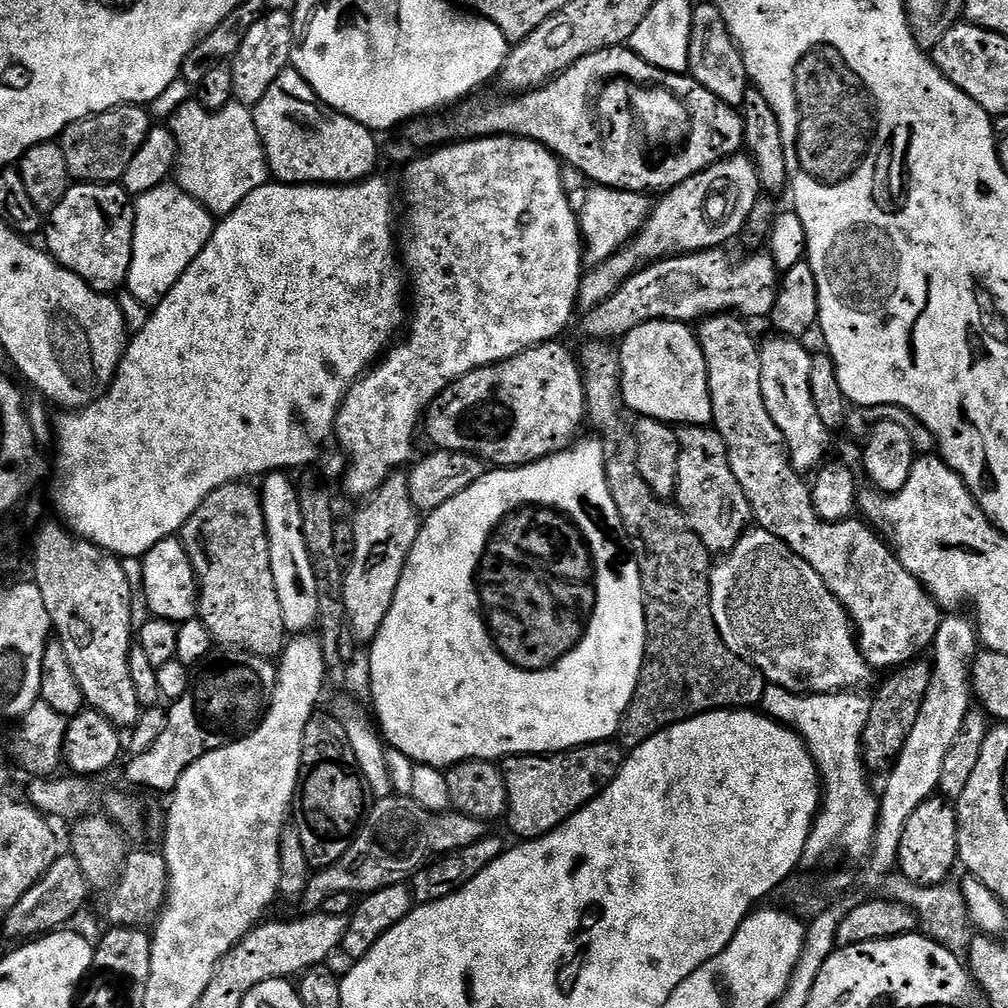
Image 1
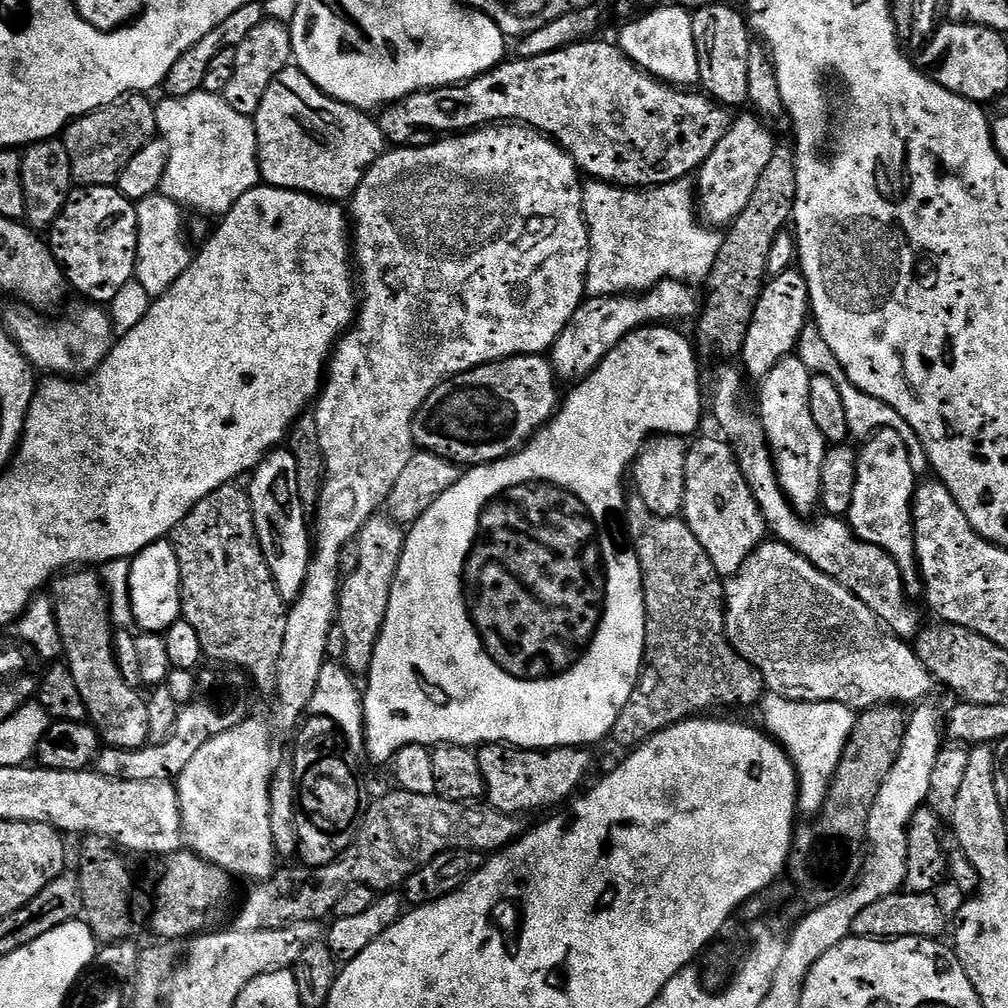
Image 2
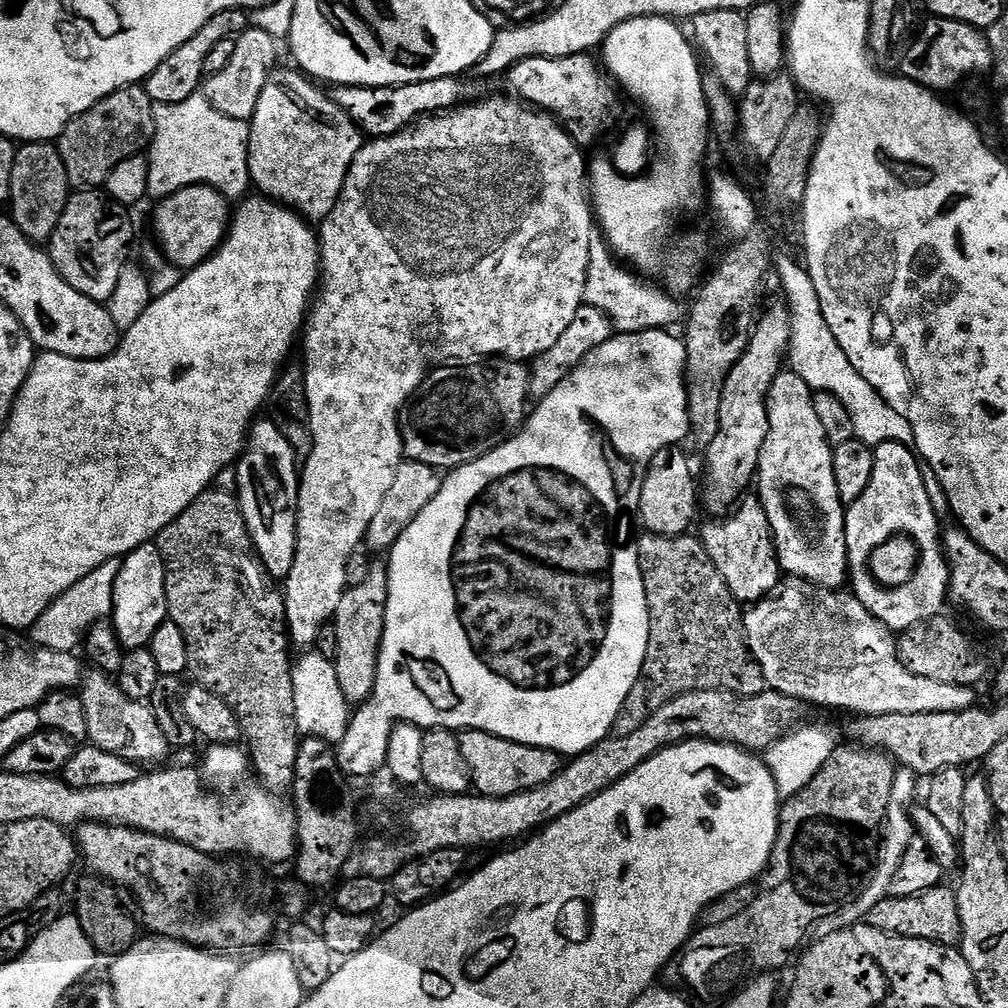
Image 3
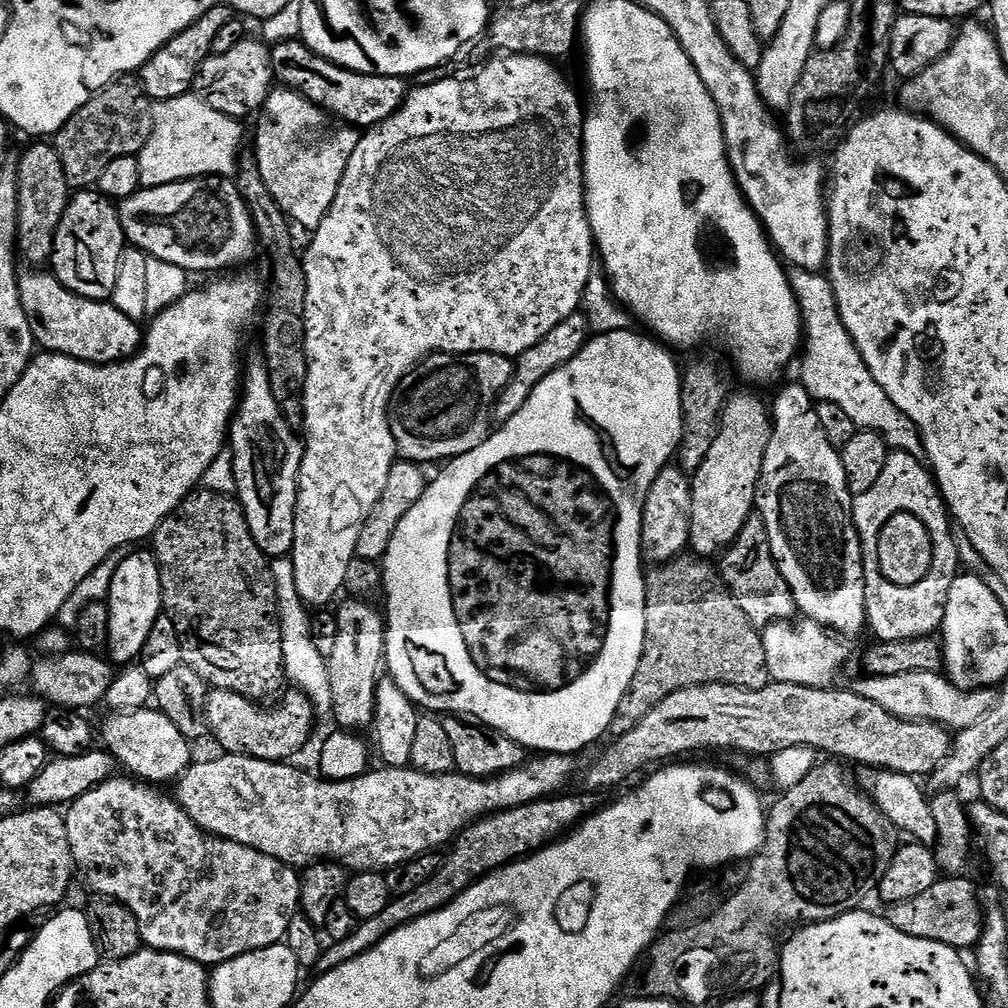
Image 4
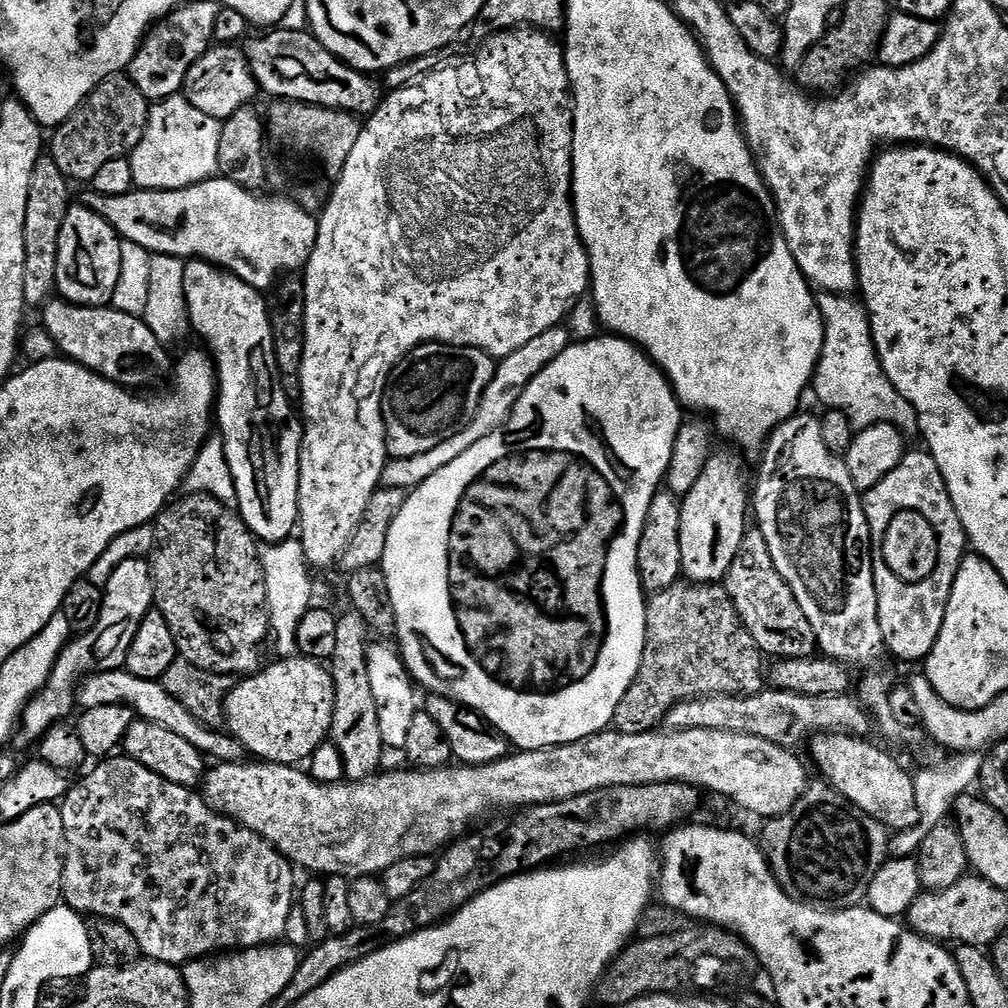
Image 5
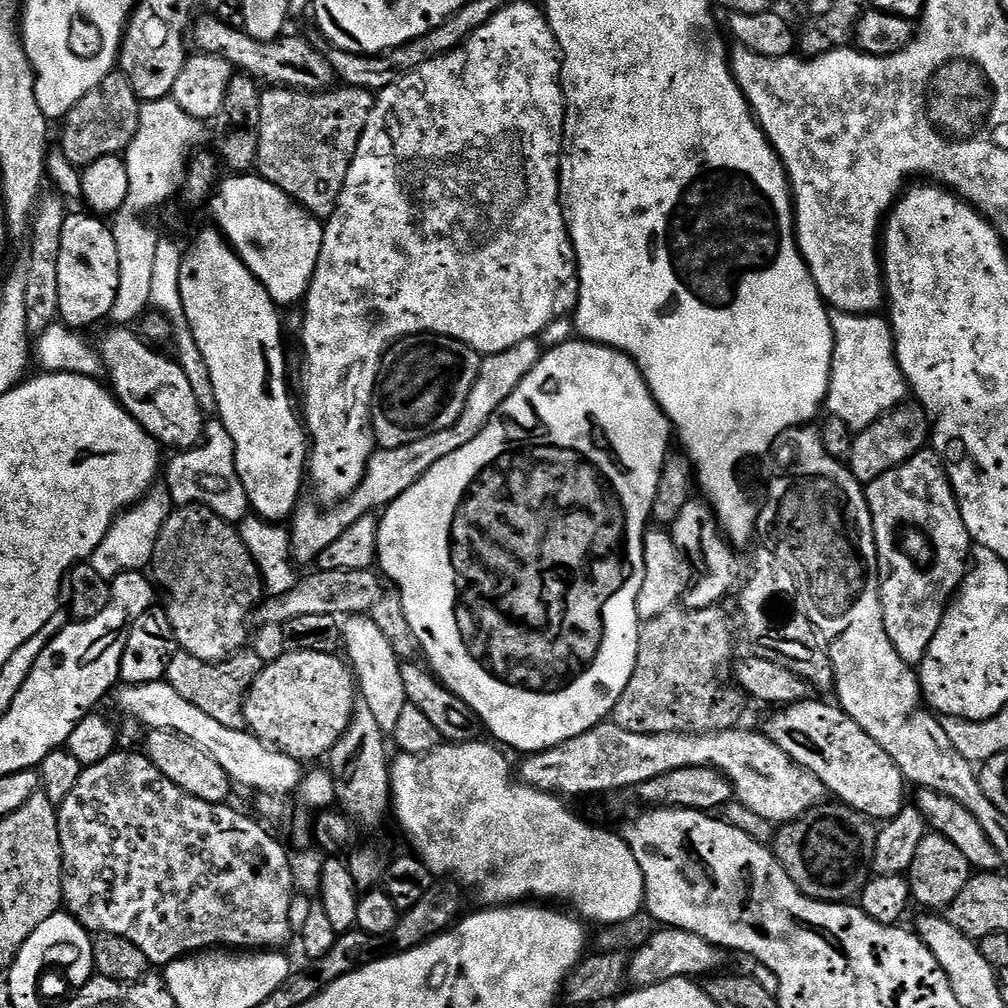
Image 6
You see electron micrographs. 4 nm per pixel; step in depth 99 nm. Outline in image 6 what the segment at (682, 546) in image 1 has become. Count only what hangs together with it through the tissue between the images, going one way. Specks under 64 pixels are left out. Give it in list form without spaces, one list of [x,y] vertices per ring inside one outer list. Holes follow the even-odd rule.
[[[677,606],[666,614],[658,614],[658,618],[647,621],[641,627],[638,642],[638,658],[634,662],[634,674],[630,674],[630,682],[626,682],[626,690],[622,690],[622,698],[612,708],[611,723],[622,726],[622,730],[630,730],[634,734],[666,734],[667,732],[725,732],[741,723],[744,711],[750,705],[739,686],[729,682],[724,685],[720,681],[720,667],[731,661],[732,656],[732,624],[723,612],[723,607],[690,608]]]

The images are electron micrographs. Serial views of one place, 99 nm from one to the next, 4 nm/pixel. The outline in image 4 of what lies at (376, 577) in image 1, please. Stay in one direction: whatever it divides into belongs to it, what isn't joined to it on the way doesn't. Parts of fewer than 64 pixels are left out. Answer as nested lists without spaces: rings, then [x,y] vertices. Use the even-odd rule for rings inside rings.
[[[348,598],[341,608],[335,609],[338,618],[338,643],[334,654],[326,659],[330,670],[330,692],[332,694],[331,715],[341,729],[371,729],[376,719],[376,691],[386,668],[384,647],[386,646],[386,620],[376,608],[363,604],[363,599]]]

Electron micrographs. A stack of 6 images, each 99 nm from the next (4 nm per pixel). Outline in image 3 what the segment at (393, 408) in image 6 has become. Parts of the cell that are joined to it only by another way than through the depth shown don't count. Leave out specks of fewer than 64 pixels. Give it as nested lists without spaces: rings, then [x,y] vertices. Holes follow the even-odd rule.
[[[484,358],[479,362],[433,368],[400,414],[400,437],[404,439],[405,457],[413,464],[425,464],[437,470],[460,468],[482,458],[523,428],[530,412],[529,386],[529,365],[519,360]]]

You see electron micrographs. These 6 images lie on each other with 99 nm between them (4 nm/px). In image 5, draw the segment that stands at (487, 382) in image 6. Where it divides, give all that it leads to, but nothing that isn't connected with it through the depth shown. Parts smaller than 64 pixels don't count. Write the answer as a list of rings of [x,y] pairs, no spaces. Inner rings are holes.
[[[557,326],[546,330],[546,334],[538,334],[538,338],[526,342],[526,346],[514,350],[514,354],[503,357],[496,365],[494,378],[490,378],[490,386],[486,386],[486,394],[482,394],[482,402],[478,402],[478,410],[474,410],[468,421],[459,425],[453,436],[438,442],[434,450],[426,450],[426,454],[414,454],[412,458],[389,459],[384,467],[383,487],[414,489],[426,482],[426,478],[434,478],[434,474],[438,474],[438,470],[445,466],[450,466],[450,462],[462,458],[462,454],[466,454],[466,450],[470,450],[474,442],[482,442],[482,438],[503,428],[518,398],[522,398],[526,386],[530,386],[530,382],[534,382],[534,378],[538,378],[538,374],[542,374],[542,370],[546,370],[546,366],[550,366],[550,362],[554,362],[554,358],[558,358],[558,354],[562,354],[562,350],[566,350],[571,343],[572,333],[567,327]]]

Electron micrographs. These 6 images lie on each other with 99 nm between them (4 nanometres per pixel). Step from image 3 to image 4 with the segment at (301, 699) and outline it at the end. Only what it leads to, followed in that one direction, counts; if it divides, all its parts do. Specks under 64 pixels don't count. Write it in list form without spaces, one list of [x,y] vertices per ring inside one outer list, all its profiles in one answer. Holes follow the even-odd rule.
[[[276,558],[271,561],[272,577],[276,583],[276,597],[280,599],[280,625],[282,626],[282,658],[284,670],[289,681],[292,680],[299,691],[310,698],[317,713],[328,714],[332,710],[332,694],[330,692],[330,670],[327,659],[318,654],[312,637],[313,613],[298,594],[298,582],[294,582],[294,566],[291,559]]]

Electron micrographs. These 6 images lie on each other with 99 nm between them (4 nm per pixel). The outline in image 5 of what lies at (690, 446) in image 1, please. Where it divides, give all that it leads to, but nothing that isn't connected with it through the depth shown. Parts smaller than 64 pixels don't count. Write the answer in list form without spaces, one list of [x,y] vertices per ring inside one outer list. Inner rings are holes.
[[[758,530],[744,533],[742,546],[738,546],[738,554],[734,554],[734,562],[726,577],[726,587],[746,630],[750,630],[750,638],[760,647],[765,657],[806,658],[817,655],[816,635],[798,602],[794,598],[794,590],[778,574],[774,566],[774,558],[770,558],[770,546],[766,546],[766,538]]]

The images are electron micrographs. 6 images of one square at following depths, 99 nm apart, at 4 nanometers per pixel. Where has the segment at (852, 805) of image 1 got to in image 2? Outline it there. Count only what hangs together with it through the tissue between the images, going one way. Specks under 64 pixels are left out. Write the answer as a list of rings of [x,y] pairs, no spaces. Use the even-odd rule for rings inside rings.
[[[768,692],[758,705],[759,711],[764,711],[764,724],[769,736],[781,744],[788,757],[796,766],[796,774],[800,782],[800,799],[798,808],[801,813],[816,814],[823,809],[824,799],[828,797],[828,787],[832,785],[834,774],[840,765],[850,734],[856,725],[857,713],[847,704],[838,702],[814,702],[813,700],[787,700],[777,692]]]

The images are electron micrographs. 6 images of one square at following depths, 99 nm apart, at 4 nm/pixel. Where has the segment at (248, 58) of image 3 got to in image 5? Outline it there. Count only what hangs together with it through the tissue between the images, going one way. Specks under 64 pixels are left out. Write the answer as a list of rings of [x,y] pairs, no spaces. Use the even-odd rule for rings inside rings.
[[[213,46],[206,54],[202,54],[202,58],[198,58],[198,62],[194,62],[194,66],[190,66],[190,74],[186,74],[182,95],[190,102],[190,106],[222,122],[230,118],[234,110],[253,103],[252,99],[258,96],[258,85],[248,65],[248,59],[239,47]]]

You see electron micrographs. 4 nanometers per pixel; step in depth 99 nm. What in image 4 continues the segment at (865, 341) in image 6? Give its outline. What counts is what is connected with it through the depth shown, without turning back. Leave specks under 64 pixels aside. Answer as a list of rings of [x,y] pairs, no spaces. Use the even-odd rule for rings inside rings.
[[[797,268],[791,273],[790,279],[792,293],[796,295],[800,314],[804,318],[799,383],[804,385],[813,400],[842,407],[857,429],[877,432],[888,443],[889,449],[923,457],[924,445],[920,443],[920,432],[914,422],[910,422],[910,418],[906,418],[906,414],[902,414],[902,410],[898,410],[898,406],[886,398],[886,390],[874,382],[874,374],[870,374],[858,346],[842,322],[836,295],[827,275]]]

